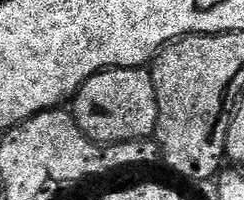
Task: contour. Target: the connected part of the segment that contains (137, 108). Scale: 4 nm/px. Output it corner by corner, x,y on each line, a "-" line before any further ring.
146,68
104,69
93,75
73,98
73,116
88,137
100,143
141,141
159,127
159,108
153,79

